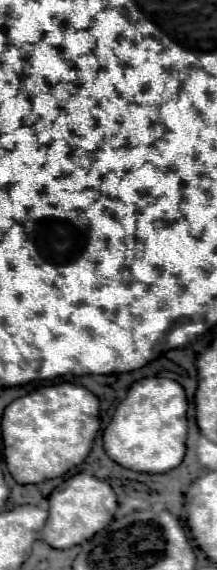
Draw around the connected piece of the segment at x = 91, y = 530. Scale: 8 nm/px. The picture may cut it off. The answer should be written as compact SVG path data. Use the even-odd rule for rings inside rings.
M77 473L63 481L51 495L49 495L49 519L41 531L43 541L49 543L53 549L69 549L81 545L83 541L91 539L97 531L111 523L117 511L117 497L109 483L87 475Z

